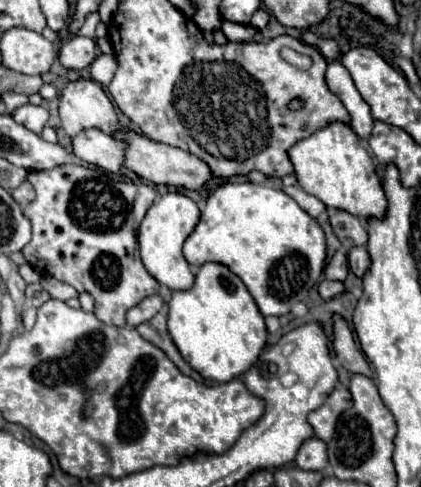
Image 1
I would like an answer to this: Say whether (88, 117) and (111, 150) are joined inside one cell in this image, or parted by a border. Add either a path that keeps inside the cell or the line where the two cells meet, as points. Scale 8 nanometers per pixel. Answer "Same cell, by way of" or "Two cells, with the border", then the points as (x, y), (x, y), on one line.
Two cells, with the border (72, 138), (89, 129), (100, 129), (108, 134), (113, 133)

